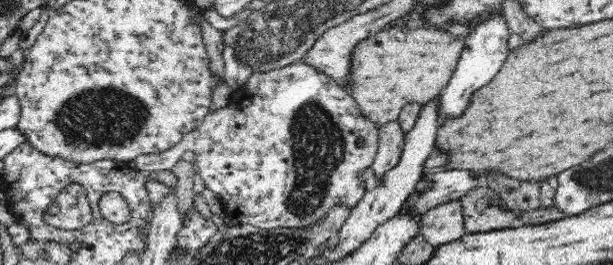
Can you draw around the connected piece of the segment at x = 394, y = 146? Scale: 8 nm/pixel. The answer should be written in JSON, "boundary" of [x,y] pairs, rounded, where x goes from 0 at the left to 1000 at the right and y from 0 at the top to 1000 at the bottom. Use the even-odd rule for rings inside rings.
{"boundary":[[[648,457],[618,479],[617,570],[605,626],[613,664],[610,694],[618,694],[623,660],[649,623],[661,547],[661,506]]]}

